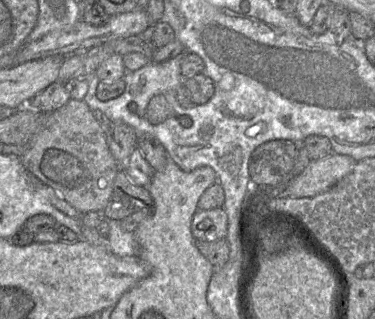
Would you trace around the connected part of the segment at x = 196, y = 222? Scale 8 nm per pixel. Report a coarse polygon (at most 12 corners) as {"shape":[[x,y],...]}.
{"shape":[[223,208],[197,210],[191,232],[196,240],[226,238]]}

